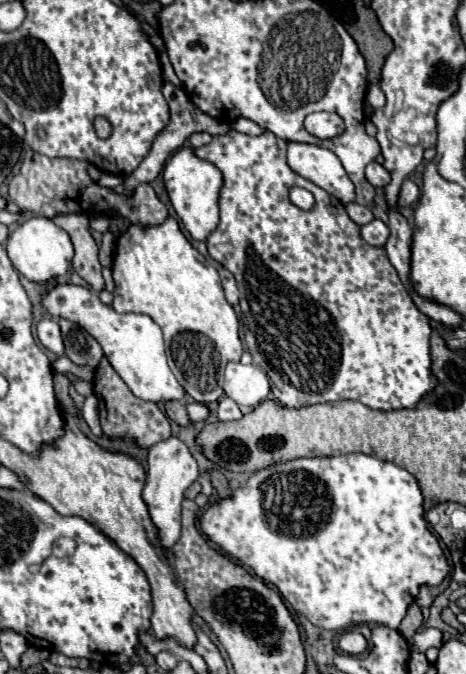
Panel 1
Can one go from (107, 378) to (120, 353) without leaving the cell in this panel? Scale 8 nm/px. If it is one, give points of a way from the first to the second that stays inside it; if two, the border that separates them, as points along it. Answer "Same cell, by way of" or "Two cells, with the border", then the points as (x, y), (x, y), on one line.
Two cells, with the border (104, 357), (108, 359), (112, 368), (118, 373), (118, 376), (130, 387), (134, 396), (146, 402), (155, 402), (158, 405)

